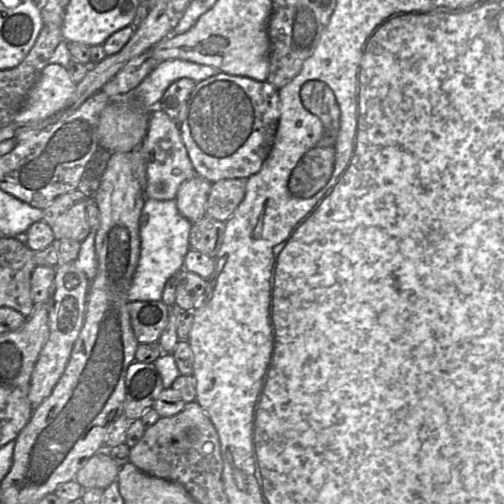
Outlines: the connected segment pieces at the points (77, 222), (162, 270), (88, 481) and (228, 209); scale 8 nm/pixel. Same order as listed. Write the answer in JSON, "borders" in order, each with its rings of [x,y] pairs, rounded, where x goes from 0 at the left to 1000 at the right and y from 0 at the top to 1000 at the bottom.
{"borders":[[[[149,375],[103,399],[85,417],[85,438],[105,458],[109,478],[141,474],[163,480],[179,462],[171,411],[179,389],[167,375]]],[[[292,395],[278,431],[280,500],[262,563],[254,575],[254,595],[315,597],[329,560],[365,534],[365,516],[375,500],[381,442],[359,427],[345,397],[313,399]]],[[[200,893],[187,901],[153,937],[147,952],[165,970],[206,972],[232,950],[236,931],[238,925],[222,911],[216,895]]],[[[456,353],[423,363],[409,403],[409,429],[448,440],[486,389],[488,359]]]]}

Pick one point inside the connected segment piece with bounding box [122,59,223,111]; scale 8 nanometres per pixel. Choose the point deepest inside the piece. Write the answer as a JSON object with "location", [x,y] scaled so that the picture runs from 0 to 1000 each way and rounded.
{"location":[292,188]}

